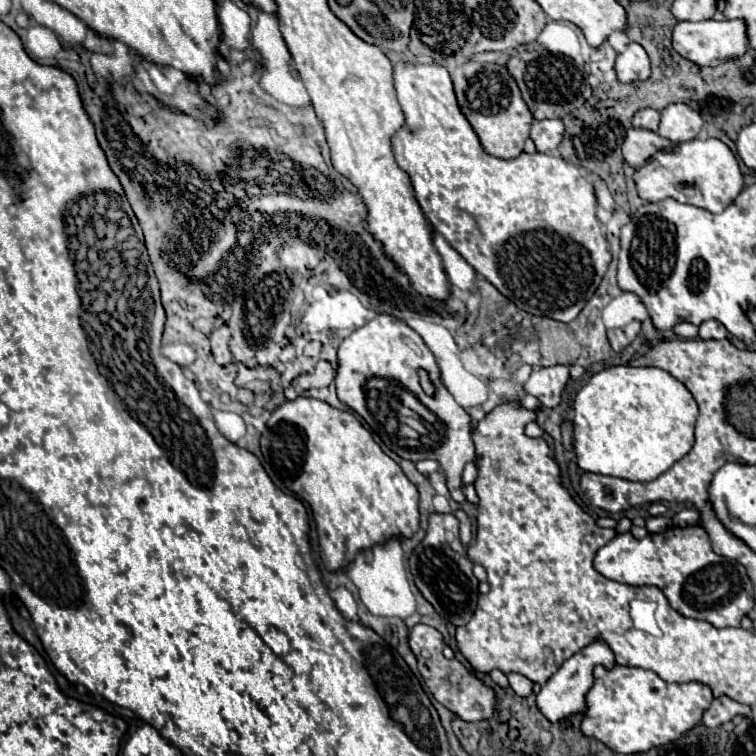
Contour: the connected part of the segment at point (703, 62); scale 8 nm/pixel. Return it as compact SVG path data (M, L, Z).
M701 20L701 22L677 22L671 38L673 50L683 58L695 62L699 68L717 66L721 62L741 58L749 48L747 22L745 20Z

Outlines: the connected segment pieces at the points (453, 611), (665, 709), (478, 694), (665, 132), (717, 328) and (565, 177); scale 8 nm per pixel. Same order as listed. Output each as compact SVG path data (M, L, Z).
M431 514L427 534L409 558L409 570L413 574L417 590L437 610L437 614L453 626L465 626L475 614L479 580L475 578L473 564L465 552L457 552L449 546L447 532L459 534L459 520L453 514Z
M597 666L595 686L587 694L587 710L581 728L583 734L601 740L615 752L647 752L653 746L677 740L683 732L697 726L711 702L713 694L709 686L699 682L669 684L655 676L655 672L643 668L615 666L603 670L603 666Z
M417 624L411 634L409 634L409 646L417 656L419 662L419 672L425 678L425 684L429 688L429 692L445 706L449 708L453 714L457 714L461 720L465 722L479 722L479 720L487 720L493 716L493 708L495 708L495 698L493 698L493 690L489 686L485 686L469 668L465 668L459 660L447 660L443 656L443 636L425 624Z
M671 104L661 112L661 124L657 134L671 140L673 144L683 144L697 138L703 120L695 110L683 104Z
M703 322L699 326L699 336L703 340L725 340L727 338L727 330L723 330L723 324L721 322Z
M395 64L395 90L407 122L393 136L395 160L411 176L415 198L431 226L519 310L573 322L597 292L611 262L597 218L595 188L585 172L559 156L541 152L523 152L513 160L489 156L457 106L449 72L439 64Z

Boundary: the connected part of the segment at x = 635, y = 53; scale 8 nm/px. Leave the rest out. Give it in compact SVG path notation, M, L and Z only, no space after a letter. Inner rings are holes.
M631 42L623 54L617 56L615 62L615 72L619 82L629 84L629 82L643 82L651 76L651 64L649 56L643 46Z

